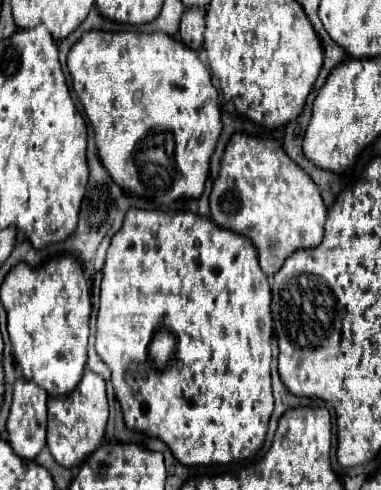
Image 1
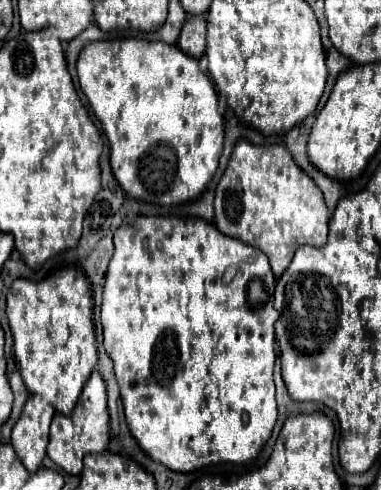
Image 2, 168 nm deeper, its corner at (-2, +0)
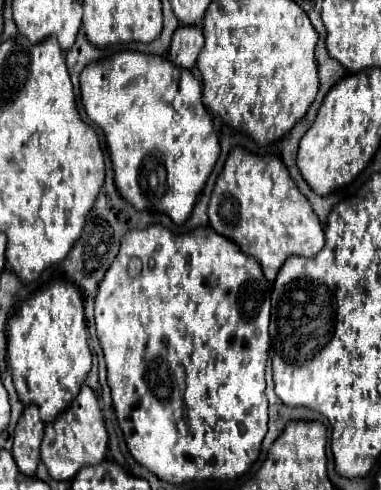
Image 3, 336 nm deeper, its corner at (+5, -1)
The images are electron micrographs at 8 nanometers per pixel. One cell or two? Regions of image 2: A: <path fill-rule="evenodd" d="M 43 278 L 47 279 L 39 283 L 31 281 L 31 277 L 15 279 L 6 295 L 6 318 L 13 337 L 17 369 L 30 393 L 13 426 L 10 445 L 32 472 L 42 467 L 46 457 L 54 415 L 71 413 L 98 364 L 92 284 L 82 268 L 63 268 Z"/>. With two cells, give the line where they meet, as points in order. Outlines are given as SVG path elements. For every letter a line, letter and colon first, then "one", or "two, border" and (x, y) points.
A: two, border (30, 395), (37, 395), (45, 399), (56, 412)

